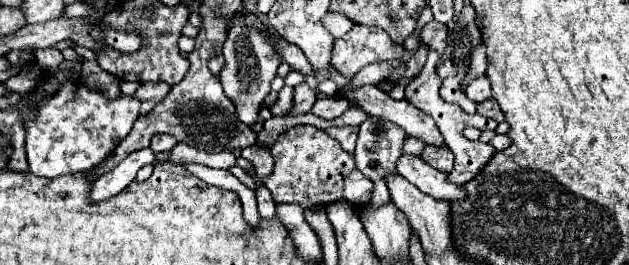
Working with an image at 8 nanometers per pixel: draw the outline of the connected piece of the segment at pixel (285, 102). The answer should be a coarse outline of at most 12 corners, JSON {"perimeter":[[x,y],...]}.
{"perimeter":[[284,85],[278,93],[274,115],[284,115],[292,107],[294,87]]}

